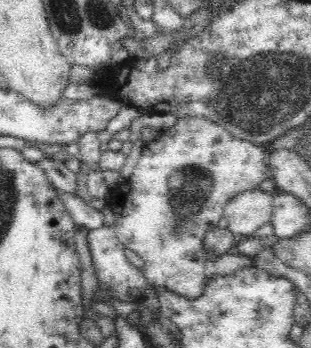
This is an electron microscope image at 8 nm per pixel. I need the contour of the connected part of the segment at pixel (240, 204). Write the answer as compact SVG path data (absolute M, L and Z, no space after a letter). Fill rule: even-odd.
M262 189L249 190L236 196L224 207L224 215L227 219L226 229L230 230L237 238L251 237L263 224L270 222L273 213L273 200L275 191L265 192Z

